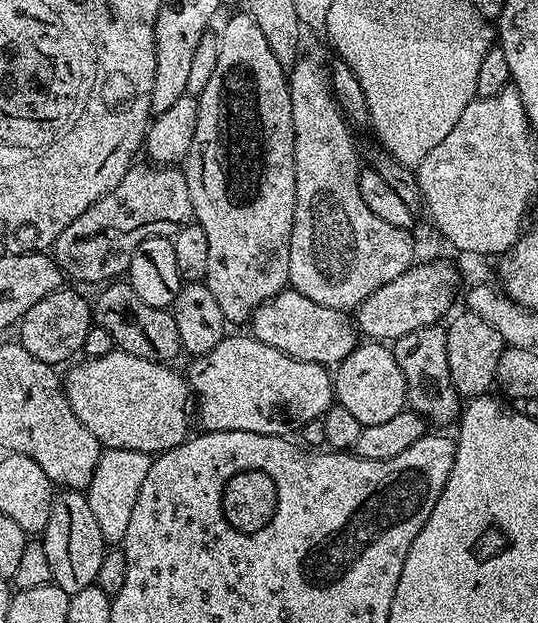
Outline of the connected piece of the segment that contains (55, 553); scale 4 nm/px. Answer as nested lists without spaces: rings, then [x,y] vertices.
[[[67,489],[54,496],[43,544],[47,551],[47,563],[51,563],[52,584],[72,595],[96,582],[99,563],[103,563],[107,546],[99,531],[99,523],[95,523],[95,515],[91,515],[89,499],[84,492]]]

